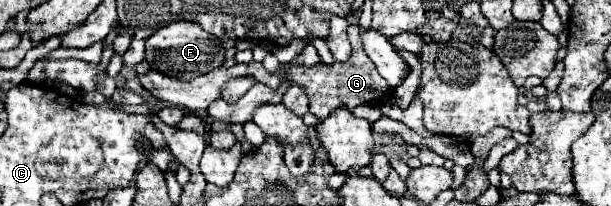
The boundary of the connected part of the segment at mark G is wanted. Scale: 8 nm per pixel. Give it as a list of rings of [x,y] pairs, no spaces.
[[[362,48],[354,50],[350,60],[344,62],[344,64],[340,64],[340,62],[334,62],[332,66],[317,64],[312,68],[292,66],[288,70],[288,76],[296,84],[303,88],[305,86],[305,94],[309,100],[309,110],[320,120],[324,120],[332,110],[340,108],[340,106],[346,106],[348,110],[352,110],[354,106],[368,104],[368,102],[378,102],[378,100],[384,102],[392,96],[392,90],[388,90],[388,84],[384,82],[384,78],[380,78],[374,62],[366,56],[366,52]]]

